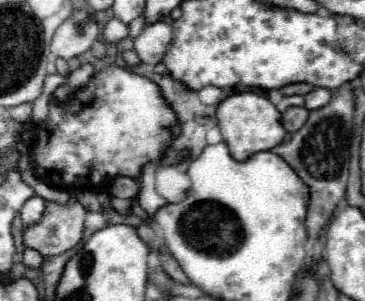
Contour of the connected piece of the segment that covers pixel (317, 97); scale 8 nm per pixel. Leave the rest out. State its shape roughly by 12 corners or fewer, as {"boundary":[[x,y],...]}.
{"boundary":[[315,88],[305,96],[307,110],[321,108],[331,90]]}

